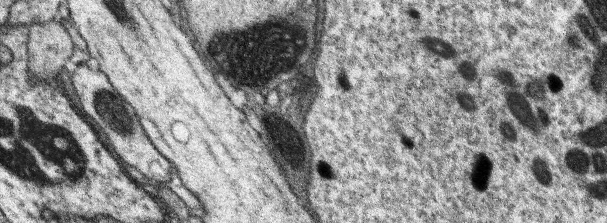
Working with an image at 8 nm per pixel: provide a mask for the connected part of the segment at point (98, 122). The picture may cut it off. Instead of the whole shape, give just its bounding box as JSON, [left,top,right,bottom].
[72,65,173,183]

